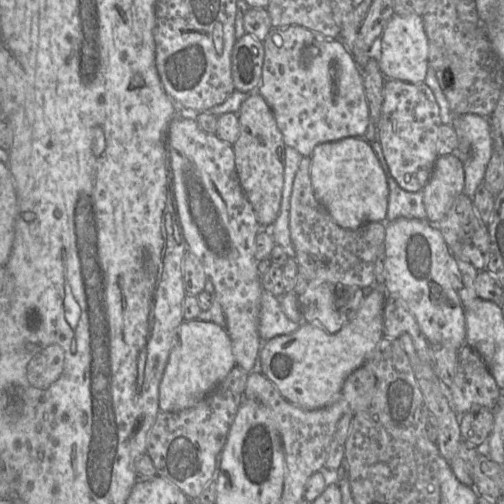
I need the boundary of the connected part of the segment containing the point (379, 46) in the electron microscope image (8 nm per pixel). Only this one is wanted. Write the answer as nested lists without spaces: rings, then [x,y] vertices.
[[[394,14],[386,24],[382,35],[376,40],[374,56],[386,79],[396,79],[409,83],[425,81],[429,66],[429,43],[423,18],[418,14]]]

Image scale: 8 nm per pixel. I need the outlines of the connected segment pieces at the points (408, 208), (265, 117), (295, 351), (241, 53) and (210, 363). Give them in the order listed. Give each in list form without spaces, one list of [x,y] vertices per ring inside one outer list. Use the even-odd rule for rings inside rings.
[[[365,135],[361,138],[372,147],[387,178],[389,199],[386,220],[392,222],[400,218],[407,218],[426,221],[427,215],[423,204],[422,191],[407,192],[400,188],[390,173],[379,141],[368,141]]]
[[[258,92],[243,101],[238,120],[239,137],[233,150],[239,183],[253,207],[257,222],[262,228],[270,229],[280,210],[286,146],[271,108]]]
[[[374,283],[356,316],[336,333],[302,322],[291,334],[263,342],[259,353],[260,372],[290,403],[305,410],[322,408],[334,402],[346,378],[372,353],[383,336],[383,310],[387,294],[383,285]]]
[[[246,33],[236,41],[231,57],[235,90],[258,90],[262,79],[264,54],[263,42],[251,34]]]
[[[201,320],[184,321],[177,330],[159,391],[159,412],[178,412],[195,406],[235,367],[232,343],[225,328]]]

